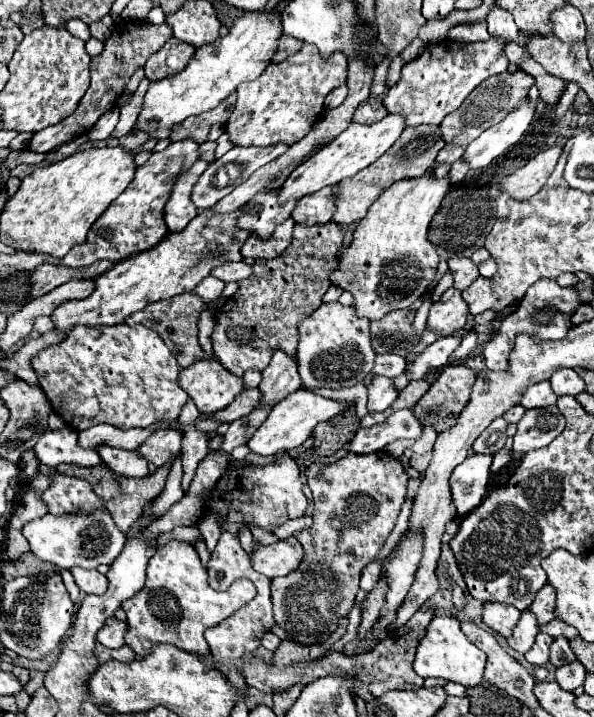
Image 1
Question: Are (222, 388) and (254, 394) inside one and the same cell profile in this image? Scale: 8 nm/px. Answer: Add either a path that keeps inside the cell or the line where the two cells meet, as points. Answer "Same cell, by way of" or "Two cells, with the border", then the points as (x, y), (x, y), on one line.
Two cells, with the border (202, 414), (215, 413), (225, 409), (228, 405), (232, 404), (232, 401), (244, 389)

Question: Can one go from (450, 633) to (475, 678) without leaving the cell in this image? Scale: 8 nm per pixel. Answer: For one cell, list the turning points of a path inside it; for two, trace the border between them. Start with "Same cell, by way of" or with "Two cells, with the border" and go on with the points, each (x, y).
Same cell, by way of (460, 655)

